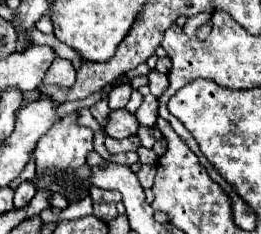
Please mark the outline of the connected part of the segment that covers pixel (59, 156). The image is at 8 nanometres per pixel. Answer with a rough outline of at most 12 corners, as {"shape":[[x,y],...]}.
{"shape":[[76,116],[38,140],[36,174],[86,164],[92,130]]}

